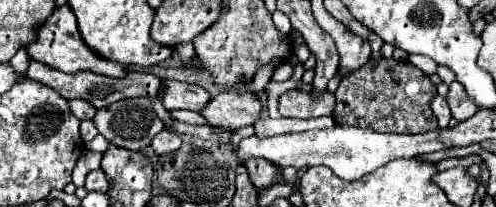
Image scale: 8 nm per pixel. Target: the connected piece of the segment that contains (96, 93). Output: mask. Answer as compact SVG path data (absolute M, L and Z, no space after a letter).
M29 60L29 68L27 68L27 78L37 80L45 86L55 88L61 96L65 96L67 100L73 98L83 98L87 102L91 102L95 108L107 108L109 104L117 102L117 100L125 100L125 98L137 98L137 96L145 96L151 100L151 106L155 106L157 114L163 118L166 128L174 130L173 121L169 118L169 112L163 108L161 100L159 100L159 86L161 86L161 78L157 78L155 74L149 72L129 72L125 78L109 78L109 76L101 76L101 74L93 74L93 72L75 72L75 74L65 74L59 72L47 64L41 64L37 60Z

